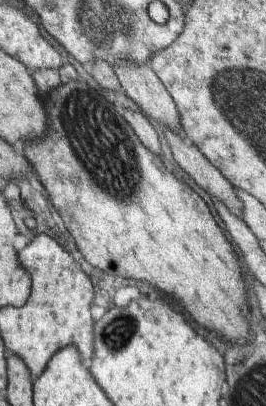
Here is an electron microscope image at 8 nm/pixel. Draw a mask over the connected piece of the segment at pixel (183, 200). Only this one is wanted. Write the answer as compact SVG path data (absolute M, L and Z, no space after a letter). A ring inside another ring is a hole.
M64 79L57 89L47 93L45 111L48 112L47 131L41 139L24 143L25 156L84 259L105 273L151 283L155 289L177 299L177 303L181 303L205 329L219 333L229 341L245 343L249 325L241 305L247 300L246 283L243 283L235 251L215 217L209 213L207 203L187 183L175 177L165 167L163 159L153 155L139 141L125 123L117 104L107 101L83 80ZM91 173L109 193L93 181ZM107 255L117 263L107 263Z

